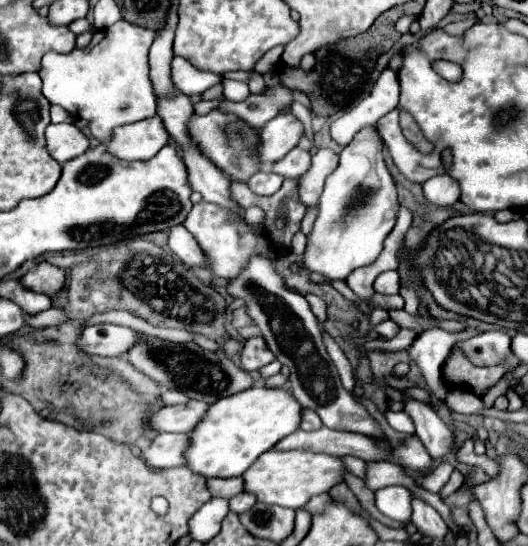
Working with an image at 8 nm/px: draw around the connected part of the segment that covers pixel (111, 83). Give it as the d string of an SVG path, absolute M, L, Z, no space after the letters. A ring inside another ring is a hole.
M120 20L96 32L92 44L86 48L74 48L68 54L48 52L40 68L44 96L50 104L60 104L74 118L88 120L92 136L100 142L108 142L114 128L156 114L156 94L148 66L148 48L156 36L156 30Z

